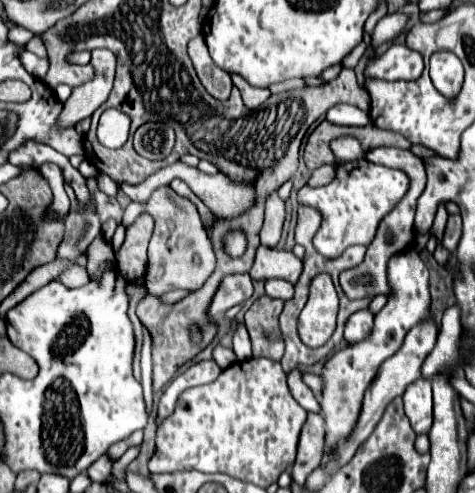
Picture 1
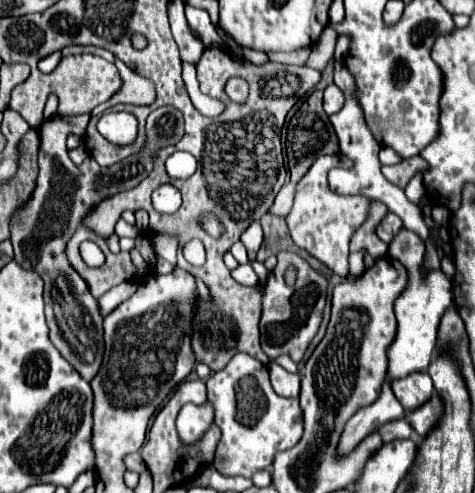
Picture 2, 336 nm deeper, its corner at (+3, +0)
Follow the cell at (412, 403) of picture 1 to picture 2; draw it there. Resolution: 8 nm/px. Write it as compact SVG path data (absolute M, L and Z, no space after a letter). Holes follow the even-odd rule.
M421 371L411 373L403 379L393 379L391 387L393 387L393 395L403 405L405 411L421 407L433 395L433 381L427 373Z

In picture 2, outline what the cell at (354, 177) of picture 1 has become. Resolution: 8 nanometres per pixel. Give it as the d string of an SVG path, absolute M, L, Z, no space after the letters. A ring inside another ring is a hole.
M321 155L317 161L311 165L311 169L301 177L297 183L297 193L293 201L293 209L285 217L291 239L295 245L303 251L307 251L311 257L315 257L321 265L331 269L333 273L347 277L349 265L349 239L355 233L355 229L365 221L367 211L369 211L369 199L367 197L343 197L337 195L329 189L327 185L327 173L333 167L345 167L349 169L353 163L345 155Z

